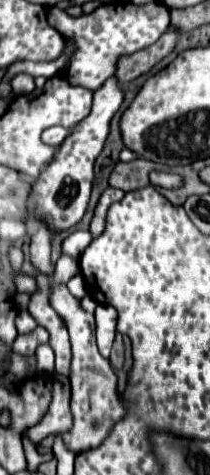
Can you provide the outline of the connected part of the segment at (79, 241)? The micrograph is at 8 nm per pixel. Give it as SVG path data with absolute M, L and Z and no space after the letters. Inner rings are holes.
M78 230L71 233L62 243L62 253L78 258L84 248L92 241L89 230Z

